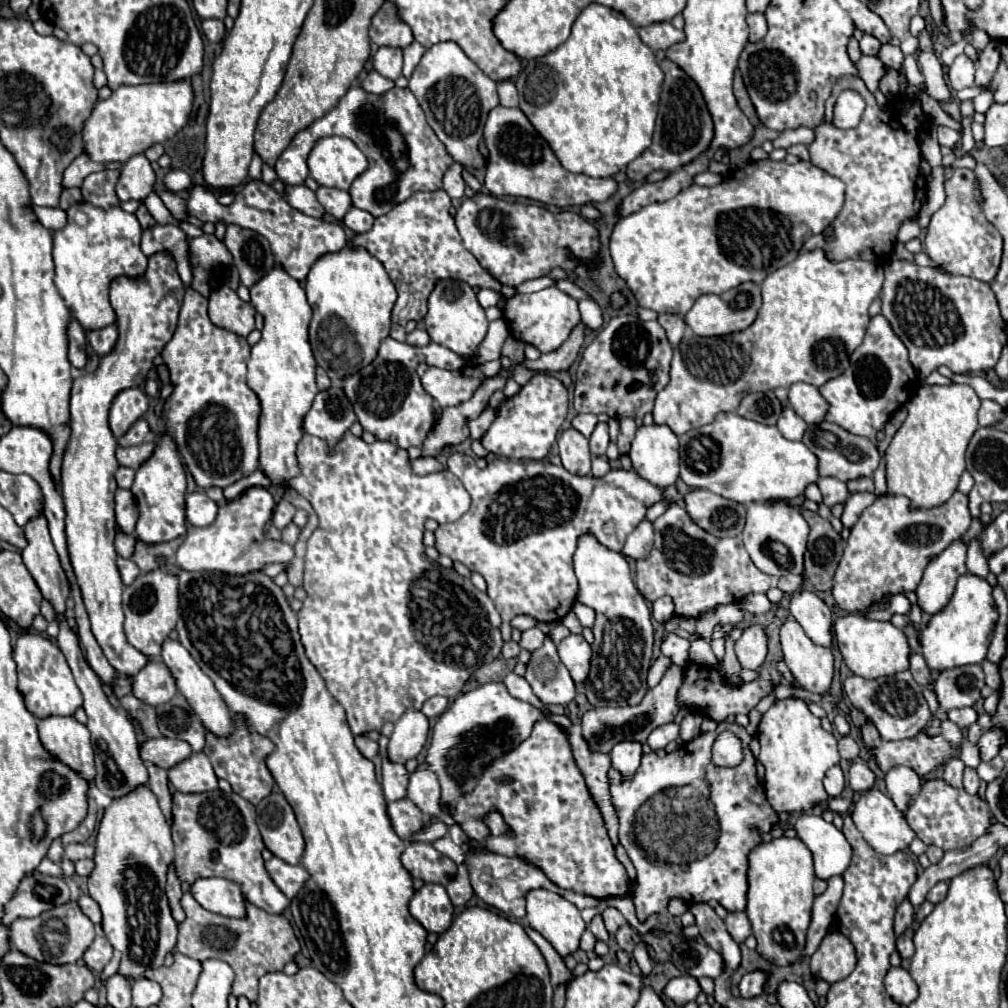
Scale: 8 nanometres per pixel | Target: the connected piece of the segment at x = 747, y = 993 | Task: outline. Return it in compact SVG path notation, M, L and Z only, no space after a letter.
M752 970L752 972L746 972L746 974L742 976L740 984L738 984L740 996L742 996L742 998L760 996L764 984L768 982L768 978L770 978L770 972L766 972L766 970Z

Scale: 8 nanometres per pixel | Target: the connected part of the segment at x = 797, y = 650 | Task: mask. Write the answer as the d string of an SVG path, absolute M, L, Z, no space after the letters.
M788 618L780 628L784 660L798 684L808 692L826 694L834 676L834 656L828 646L812 642L796 620Z

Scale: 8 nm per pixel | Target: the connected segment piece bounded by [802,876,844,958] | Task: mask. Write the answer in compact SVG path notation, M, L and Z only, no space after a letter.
M834 876L834 878L828 880L828 890L824 894L816 896L814 908L812 908L812 922L810 922L810 928L808 928L802 958L810 958L818 950L822 938L826 936L826 932L832 924L834 910L836 910L840 898L842 898L842 888L844 888L844 878Z

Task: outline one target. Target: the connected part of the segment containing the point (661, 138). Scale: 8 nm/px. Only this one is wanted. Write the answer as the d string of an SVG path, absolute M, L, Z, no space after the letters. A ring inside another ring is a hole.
M664 58L660 62L660 68L662 68L666 80L664 80L662 96L660 96L660 112L656 118L654 140L644 150L642 156L638 156L634 162L628 164L626 176L632 182L644 180L654 170L664 170L664 172L678 170L680 166L694 160L700 152L704 152L712 140L712 130L714 130L712 118L708 114L706 102L696 86L696 82L668 58Z

